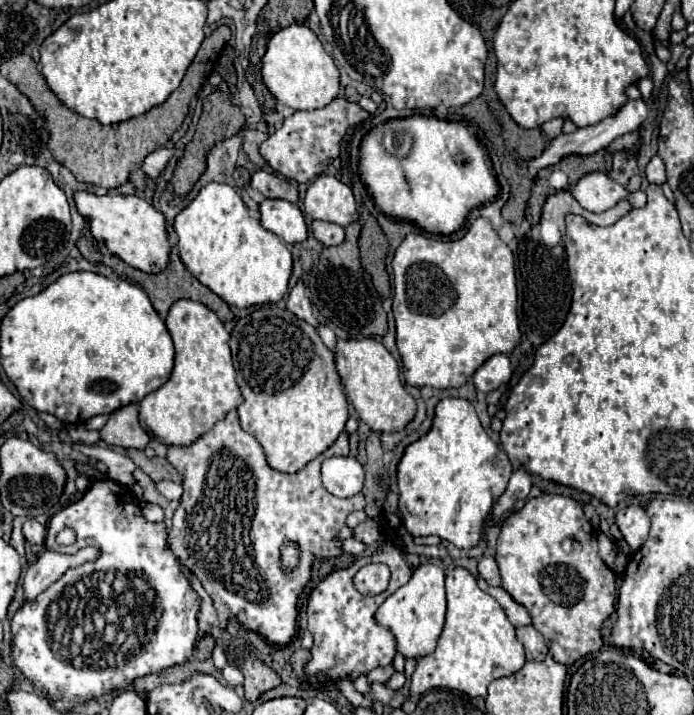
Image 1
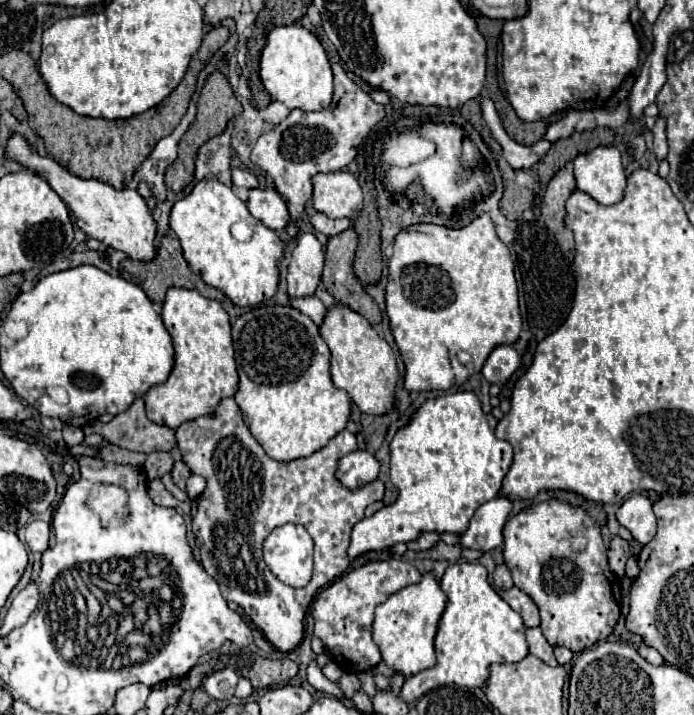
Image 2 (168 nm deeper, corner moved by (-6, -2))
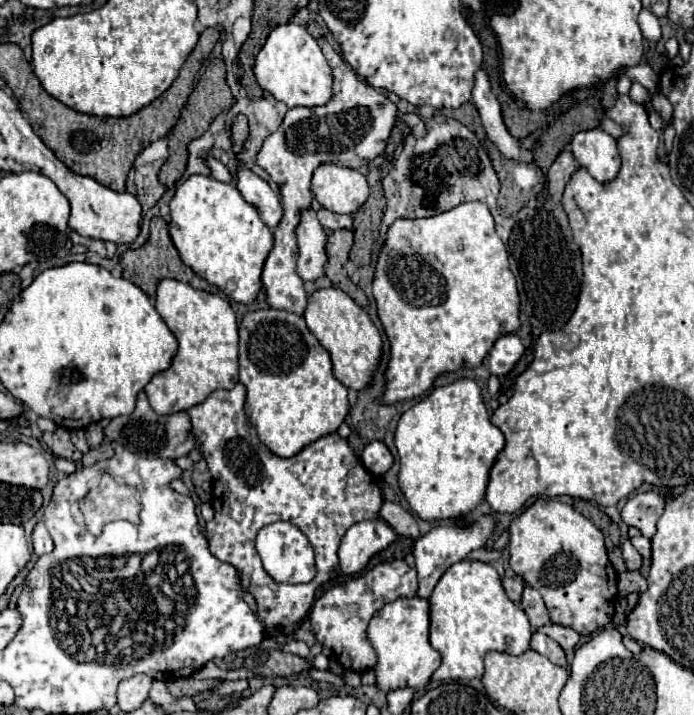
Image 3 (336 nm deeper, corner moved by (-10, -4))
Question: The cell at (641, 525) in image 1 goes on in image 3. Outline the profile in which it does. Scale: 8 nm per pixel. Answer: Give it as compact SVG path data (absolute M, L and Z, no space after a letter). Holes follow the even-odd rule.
M645 491L633 495L625 503L621 517L627 525L637 527L643 533L643 537L651 539L655 535L655 525L663 509L665 509L665 499L655 491Z

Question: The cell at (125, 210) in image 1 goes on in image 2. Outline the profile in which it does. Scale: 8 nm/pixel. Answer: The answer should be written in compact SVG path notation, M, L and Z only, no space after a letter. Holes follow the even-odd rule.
M13 135L7 145L7 157L27 165L29 169L41 173L47 183L59 193L59 197L71 207L75 213L77 225L83 233L87 233L93 239L103 241L107 247L113 247L117 251L123 251L127 257L137 261L153 261L157 257L155 237L157 237L157 223L151 215L151 209L147 207L145 199L135 189L113 189L107 183L95 181L95 179L81 179L71 175L67 169L63 169L59 163L55 163L49 157L39 157L19 135Z

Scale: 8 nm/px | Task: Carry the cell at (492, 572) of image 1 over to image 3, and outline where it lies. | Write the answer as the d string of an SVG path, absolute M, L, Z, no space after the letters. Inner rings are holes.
M503 577L503 587L505 587L505 593L507 597L519 605L521 601L521 593L523 593L523 587L525 587L525 581L521 577Z

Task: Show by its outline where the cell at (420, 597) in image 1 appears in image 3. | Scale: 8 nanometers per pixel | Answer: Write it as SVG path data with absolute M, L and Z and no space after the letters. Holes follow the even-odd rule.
M411 597L383 605L369 621L367 639L377 653L373 673L381 691L395 691L401 687L409 687L417 693L425 691L433 671L441 663L441 655L429 643L429 601Z

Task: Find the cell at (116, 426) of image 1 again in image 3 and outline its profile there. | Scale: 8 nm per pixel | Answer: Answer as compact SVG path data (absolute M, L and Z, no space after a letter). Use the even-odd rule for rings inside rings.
M141 391L137 397L137 407L131 415L127 417L115 417L111 423L103 429L105 435L129 449L131 453L139 457L167 457L167 459L179 459L183 455L189 455L195 449L195 437L191 431L191 419L187 411L177 411L171 415L157 415L149 401L147 395Z

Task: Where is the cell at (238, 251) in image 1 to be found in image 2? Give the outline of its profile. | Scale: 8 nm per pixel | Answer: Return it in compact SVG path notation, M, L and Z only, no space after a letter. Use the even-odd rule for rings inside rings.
M209 179L199 181L189 195L173 205L171 229L183 247L183 257L189 267L199 273L207 285L223 291L235 305L259 305L275 297L285 243L273 229L265 227L249 213L247 205L231 187ZM237 221L245 221L253 229L251 241L241 243L231 235L231 225Z

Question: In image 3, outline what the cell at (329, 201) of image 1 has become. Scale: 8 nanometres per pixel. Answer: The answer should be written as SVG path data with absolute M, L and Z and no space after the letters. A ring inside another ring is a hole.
M323 163L313 173L311 193L325 209L331 209L333 213L353 213L365 203L369 185L367 179L355 169Z

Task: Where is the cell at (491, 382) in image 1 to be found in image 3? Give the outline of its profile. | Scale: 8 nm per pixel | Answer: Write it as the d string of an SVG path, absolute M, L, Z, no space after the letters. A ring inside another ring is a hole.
M515 333L501 335L487 355L487 363L489 363L491 373L493 375L507 375L513 369L513 365L519 361L523 351L525 351L525 347Z

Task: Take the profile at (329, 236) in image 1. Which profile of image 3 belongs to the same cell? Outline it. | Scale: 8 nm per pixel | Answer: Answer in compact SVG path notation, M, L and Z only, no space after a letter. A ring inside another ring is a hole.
M319 209L317 213L323 229L335 231L335 229L351 229L351 217L349 215L337 215L329 209Z

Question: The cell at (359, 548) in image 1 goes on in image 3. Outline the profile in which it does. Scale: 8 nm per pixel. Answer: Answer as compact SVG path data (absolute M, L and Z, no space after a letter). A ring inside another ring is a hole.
M483 515L481 519L477 519L473 525L469 525L467 529L455 527L455 525L447 525L447 527L433 527L425 537L417 539L415 549L412 553L417 561L417 581L419 581L419 589L417 589L417 597L421 599L429 599L435 583L439 581L439 577L445 573L447 567L451 567L453 563L465 559L473 549L481 549L485 545L485 541L491 537L495 527L495 521L489 515Z

